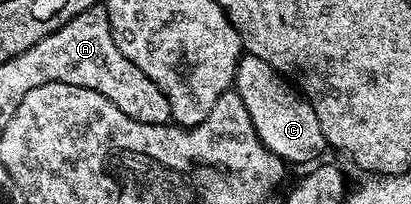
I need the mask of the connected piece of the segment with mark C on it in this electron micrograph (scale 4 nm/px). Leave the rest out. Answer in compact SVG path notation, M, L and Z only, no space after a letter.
M241 55L233 80L260 141L285 163L313 163L327 149L321 123L308 100L291 83L257 55Z

